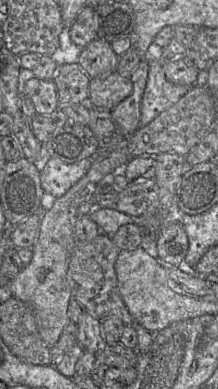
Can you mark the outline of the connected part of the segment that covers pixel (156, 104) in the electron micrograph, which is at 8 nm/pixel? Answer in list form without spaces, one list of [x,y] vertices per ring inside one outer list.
[[[154,42],[144,60],[149,65],[149,72],[141,101],[140,127],[148,125],[162,112],[175,105],[191,88],[173,84],[166,79],[163,51]]]

